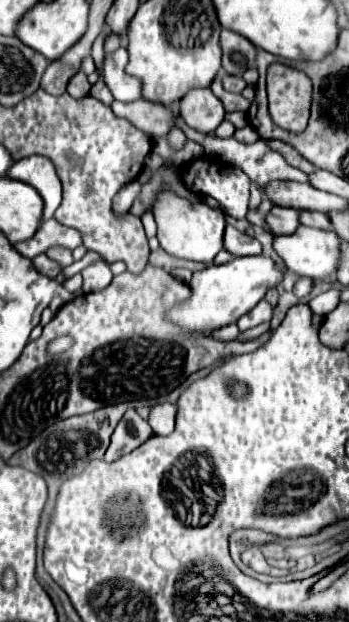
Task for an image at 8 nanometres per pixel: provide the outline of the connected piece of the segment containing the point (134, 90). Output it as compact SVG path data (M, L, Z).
M119 47L117 51L105 55L103 67L87 76L91 85L98 79L103 79L109 91L117 101L131 103L141 99L141 83L139 79L133 79L131 75L125 73L125 63L127 63L127 51L125 47Z

